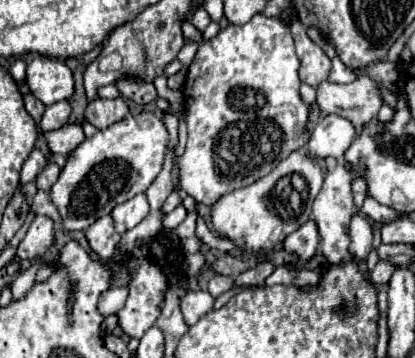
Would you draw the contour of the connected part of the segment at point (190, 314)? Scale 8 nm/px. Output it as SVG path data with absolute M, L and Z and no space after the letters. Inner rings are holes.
M190 290L190 292L182 298L180 306L182 306L182 314L184 314L186 324L192 326L192 324L196 324L206 312L212 310L214 298L212 298L208 292L204 292L204 290L200 290L200 292L192 292L192 290Z

